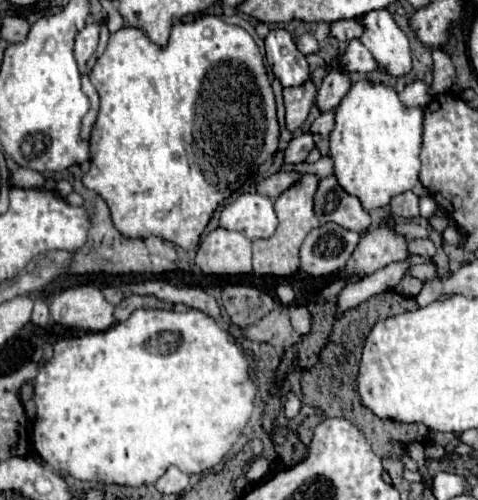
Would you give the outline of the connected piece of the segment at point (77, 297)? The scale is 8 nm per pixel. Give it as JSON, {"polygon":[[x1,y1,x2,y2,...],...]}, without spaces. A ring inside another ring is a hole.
{"polygon":[[91,285,71,287,57,293,51,301,51,317,65,327,83,331,103,331,115,325,115,307,103,297,101,289]]}

